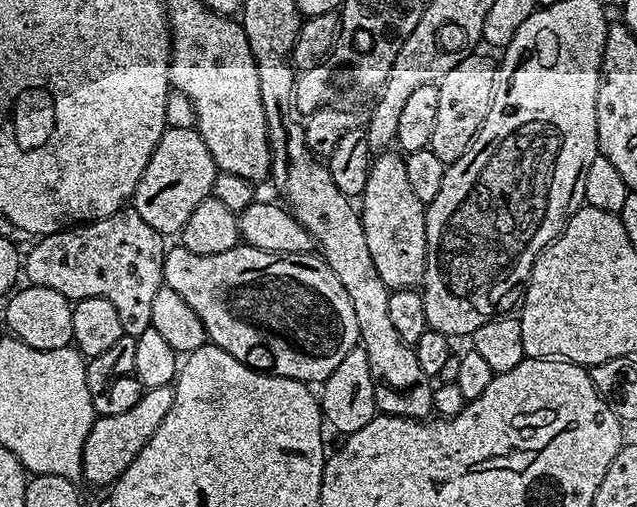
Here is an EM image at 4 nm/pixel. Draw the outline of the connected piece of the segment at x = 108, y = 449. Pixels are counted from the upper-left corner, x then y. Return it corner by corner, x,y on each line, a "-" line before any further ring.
173,386
152,387
143,390
140,401
136,401
136,405
132,405
132,409
115,415
97,416
84,441
81,478
95,483
98,487
103,486
102,488
114,484
122,476
124,469
128,469
128,465
132,465
132,461
136,461
136,453
140,453
140,449
144,449
144,445
148,445
152,433
156,433
156,429
160,429
160,421
164,421
164,417
168,417
168,409
172,409
173,400

